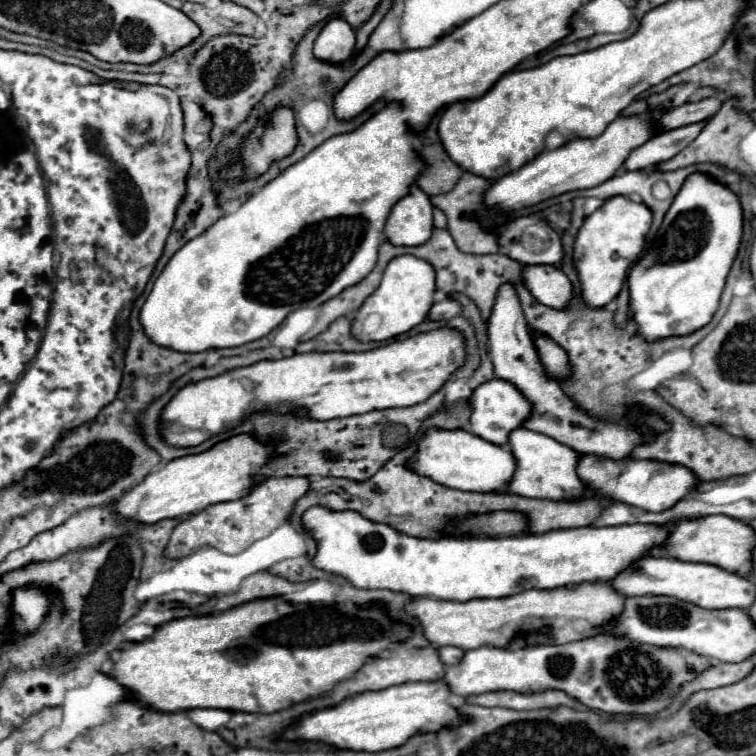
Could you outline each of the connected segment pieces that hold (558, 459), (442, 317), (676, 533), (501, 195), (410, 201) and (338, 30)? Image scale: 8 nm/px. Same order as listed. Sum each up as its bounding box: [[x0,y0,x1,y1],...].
[[507,427,581,501],[427,297,461,321],[647,515,753,575],[483,111,661,213],[385,185,433,245],[313,17,355,63]]

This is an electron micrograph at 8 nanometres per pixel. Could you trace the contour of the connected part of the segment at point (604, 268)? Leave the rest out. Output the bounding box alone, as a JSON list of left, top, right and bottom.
[573,197,653,307]

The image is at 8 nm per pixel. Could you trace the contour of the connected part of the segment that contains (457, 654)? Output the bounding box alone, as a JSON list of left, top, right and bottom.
[437,647,463,665]

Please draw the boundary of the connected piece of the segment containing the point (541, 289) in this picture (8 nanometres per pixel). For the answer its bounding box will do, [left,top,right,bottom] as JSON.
[521,265,571,309]

